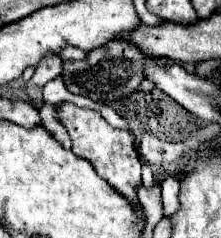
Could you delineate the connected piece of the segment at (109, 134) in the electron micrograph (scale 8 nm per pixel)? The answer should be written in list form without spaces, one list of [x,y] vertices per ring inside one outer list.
[[[61,102],[57,108],[59,108],[59,118],[61,118],[63,126],[69,130],[69,136],[73,140],[75,154],[81,156],[81,158],[91,160],[101,178],[105,178],[127,200],[137,202],[135,188],[141,182],[141,160],[137,158],[137,150],[133,146],[131,134],[127,130],[113,128],[95,110],[85,110],[85,108],[79,108],[71,102]]]

